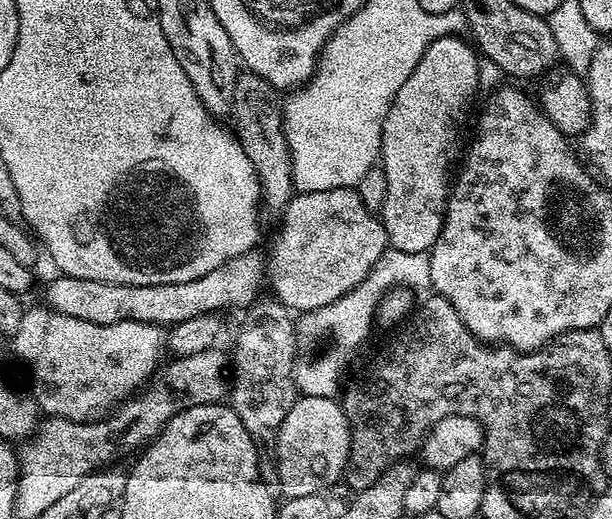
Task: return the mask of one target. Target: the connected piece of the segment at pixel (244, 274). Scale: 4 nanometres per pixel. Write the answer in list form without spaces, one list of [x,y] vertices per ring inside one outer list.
[[[252,250],[237,258],[229,258],[229,262],[217,266],[217,270],[209,270],[209,274],[193,282],[157,286],[93,282],[89,278],[73,278],[62,274],[56,277],[47,288],[45,300],[46,307],[53,312],[60,312],[69,318],[81,318],[81,322],[98,324],[136,320],[146,324],[174,326],[189,318],[223,314],[226,308],[249,309],[263,292],[263,256],[259,250]]]

